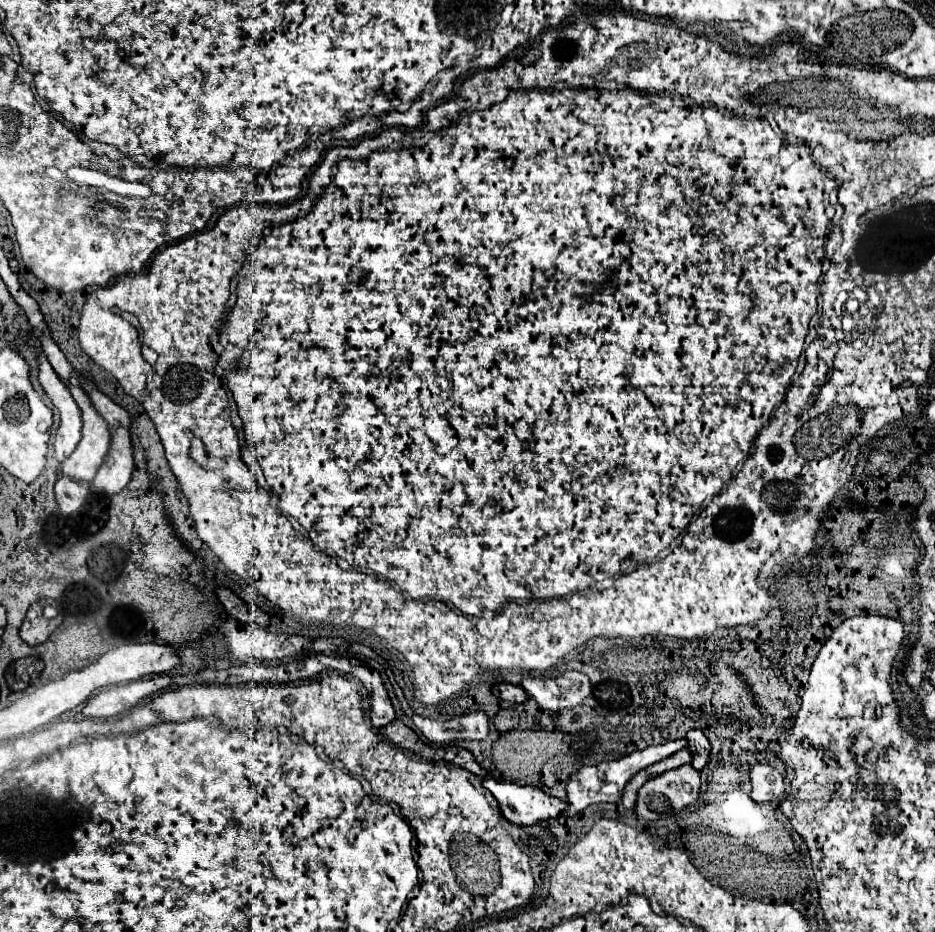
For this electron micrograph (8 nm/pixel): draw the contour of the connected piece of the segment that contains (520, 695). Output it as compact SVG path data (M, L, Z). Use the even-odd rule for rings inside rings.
M497 683L497 689L499 689L499 697L505 699L505 701L509 701L509 703L523 703L527 699L525 689L521 689L519 685Z

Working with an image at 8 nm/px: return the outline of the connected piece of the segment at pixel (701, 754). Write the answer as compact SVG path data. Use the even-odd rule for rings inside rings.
M691 729L687 735L687 741L689 741L689 751L691 751L691 765L693 765L693 769L701 771L709 761L711 745L709 745L707 737L703 735L703 731L699 731L699 729Z

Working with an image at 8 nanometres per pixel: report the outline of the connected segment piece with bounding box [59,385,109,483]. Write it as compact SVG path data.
M69 385L69 391L81 409L83 437L81 437L77 449L67 457L67 461L61 463L59 471L73 479L91 483L97 469L101 467L105 453L109 451L109 429L107 429L105 419L97 413L91 399L87 397L87 393L81 387Z

